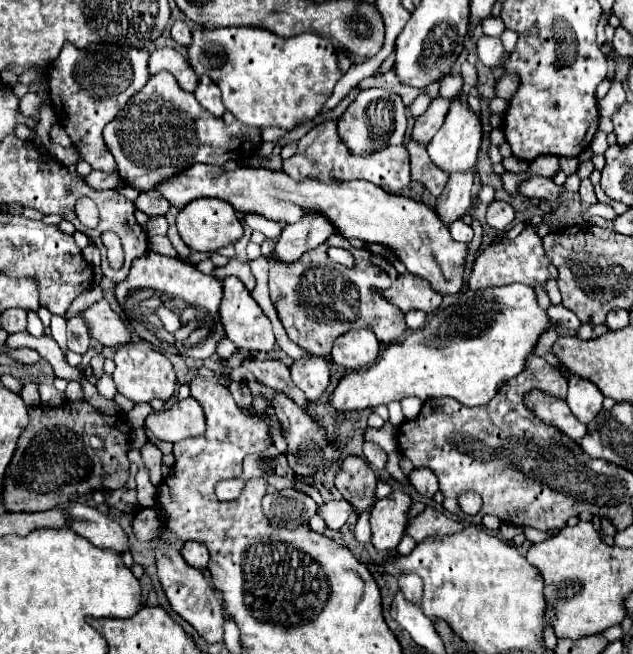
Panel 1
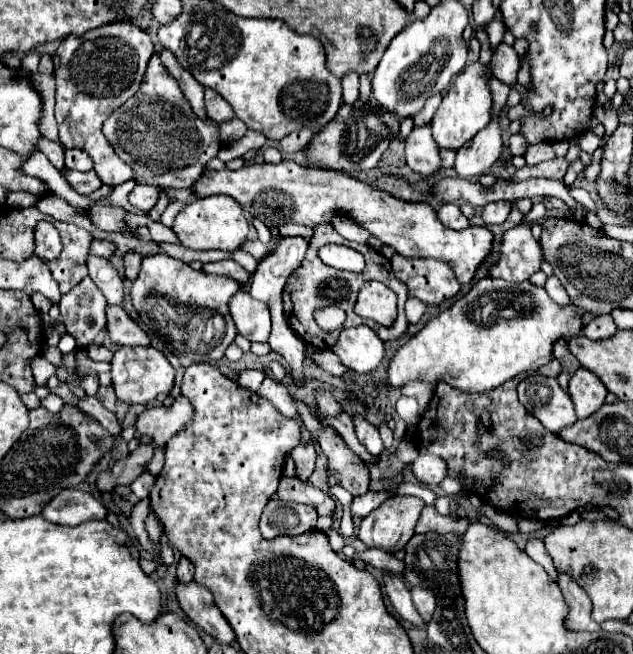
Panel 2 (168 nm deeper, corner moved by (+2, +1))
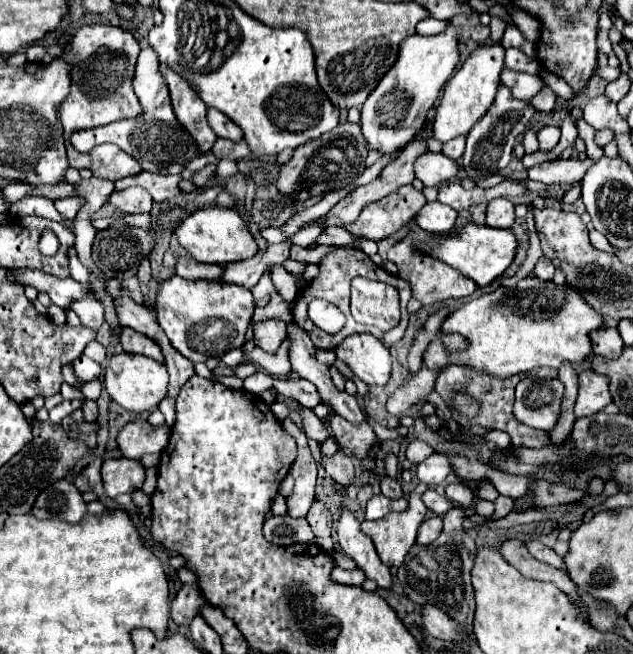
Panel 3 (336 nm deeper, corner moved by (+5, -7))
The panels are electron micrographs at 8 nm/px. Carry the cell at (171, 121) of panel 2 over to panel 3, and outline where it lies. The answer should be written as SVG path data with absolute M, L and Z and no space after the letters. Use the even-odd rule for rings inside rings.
M151 47L143 49L139 55L139 61L135 67L133 89L135 89L135 95L139 97L139 103L143 107L143 113L137 119L121 119L117 123L109 123L103 127L75 131L71 135L71 145L77 151L87 153L95 145L113 143L113 145L121 147L127 155L131 155L135 161L139 161L143 171L163 173L163 175L181 175L185 165L191 159L199 157L201 151L199 151L197 143L193 141L193 137L185 131L185 127L181 127L181 123L175 117L175 111L171 107L171 99L169 99L169 89L167 89L165 79L159 71L157 53Z

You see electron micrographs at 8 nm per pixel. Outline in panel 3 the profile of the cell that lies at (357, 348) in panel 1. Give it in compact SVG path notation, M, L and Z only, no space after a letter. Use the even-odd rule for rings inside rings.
M351 335L335 347L341 359L367 385L385 385L391 373L389 349L373 335Z

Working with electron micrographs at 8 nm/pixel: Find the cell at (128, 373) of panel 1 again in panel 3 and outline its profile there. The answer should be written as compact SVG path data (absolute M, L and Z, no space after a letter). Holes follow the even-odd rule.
M119 353L109 359L109 363L105 367L103 383L105 383L109 397L115 403L119 403L127 411L141 413L141 411L153 411L159 405L159 401L167 395L169 375L167 375L167 369L163 367L163 363L159 363L155 359L149 359L145 355Z

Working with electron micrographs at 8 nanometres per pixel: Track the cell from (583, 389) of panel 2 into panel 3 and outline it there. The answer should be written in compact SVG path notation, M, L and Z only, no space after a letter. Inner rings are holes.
M595 371L579 373L579 395L575 403L575 417L587 417L603 411L611 403L609 381Z

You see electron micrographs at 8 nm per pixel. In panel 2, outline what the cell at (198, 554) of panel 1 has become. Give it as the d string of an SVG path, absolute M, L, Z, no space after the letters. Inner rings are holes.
M182 557L180 559L180 563L178 563L178 583L190 583L192 581L192 577L194 577L194 567L188 563L188 559L186 557Z

